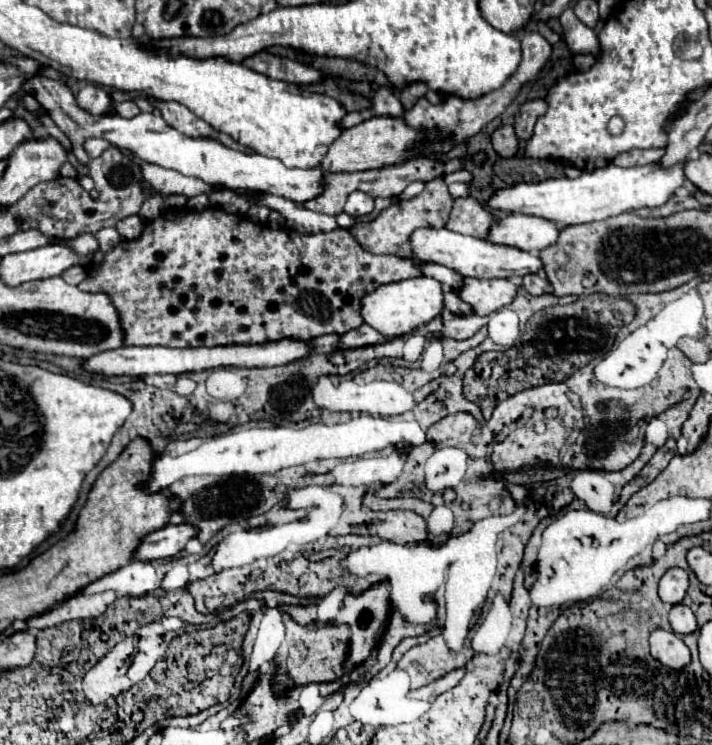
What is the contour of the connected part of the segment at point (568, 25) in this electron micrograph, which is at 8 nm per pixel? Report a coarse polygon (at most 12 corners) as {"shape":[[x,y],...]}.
{"shape":[[571,8],[559,16],[573,54],[601,54],[595,30]]}

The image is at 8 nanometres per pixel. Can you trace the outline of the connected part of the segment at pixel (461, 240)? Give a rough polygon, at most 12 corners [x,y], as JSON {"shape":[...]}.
{"shape":[[419,228],[415,258],[463,276],[539,274],[539,254]]}

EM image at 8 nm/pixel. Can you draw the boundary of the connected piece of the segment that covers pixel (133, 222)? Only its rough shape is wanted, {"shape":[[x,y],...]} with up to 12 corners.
{"shape":[[127,216],[115,228],[123,240],[143,232],[139,216]]}

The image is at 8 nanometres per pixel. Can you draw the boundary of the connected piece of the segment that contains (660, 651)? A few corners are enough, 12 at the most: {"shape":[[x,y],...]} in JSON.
{"shape":[[659,628],[651,634],[651,656],[671,670],[691,662],[677,634]]}

